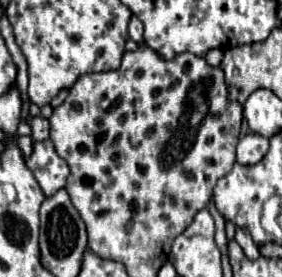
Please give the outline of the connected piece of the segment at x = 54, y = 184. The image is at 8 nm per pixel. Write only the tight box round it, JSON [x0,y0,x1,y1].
[26,139,70,197]

